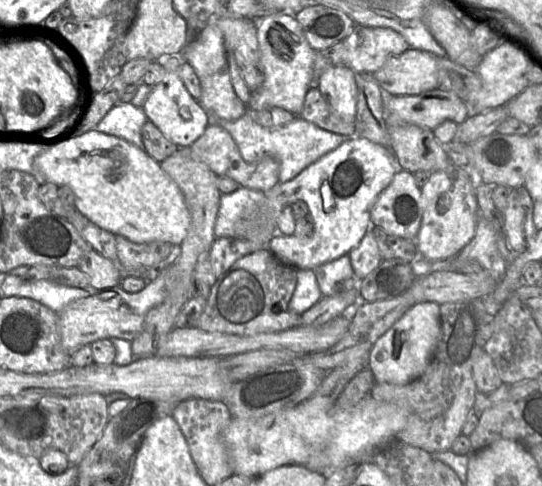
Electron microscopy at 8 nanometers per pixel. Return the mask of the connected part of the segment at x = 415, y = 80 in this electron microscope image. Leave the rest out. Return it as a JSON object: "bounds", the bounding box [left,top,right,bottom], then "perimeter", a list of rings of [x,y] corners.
{"bounds":[372,47,439,95],"perimeter":[[[411,47],[390,57],[372,76],[386,95],[418,95],[439,88],[437,57]]]}

